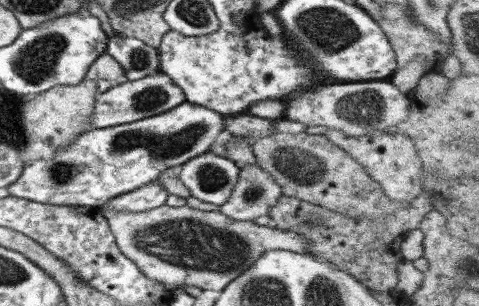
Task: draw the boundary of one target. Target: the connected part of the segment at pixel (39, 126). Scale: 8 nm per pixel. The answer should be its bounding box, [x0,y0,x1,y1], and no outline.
[21,79,96,151]

